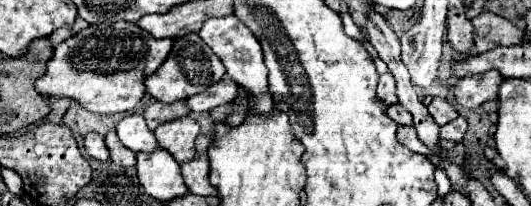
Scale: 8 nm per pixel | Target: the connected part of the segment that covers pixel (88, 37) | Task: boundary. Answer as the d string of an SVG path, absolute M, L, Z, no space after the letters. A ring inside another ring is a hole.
M113 23L109 27L89 25L75 37L59 43L47 73L37 79L37 91L47 97L69 97L93 113L125 113L131 111L147 93L145 77L155 73L169 57L173 39L149 37L133 23Z

